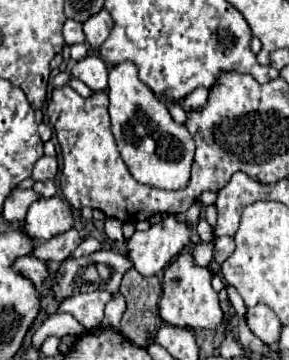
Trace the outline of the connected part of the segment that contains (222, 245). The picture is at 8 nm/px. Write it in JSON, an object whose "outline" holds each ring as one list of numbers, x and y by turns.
{"outline":[[222,236,214,246,214,260,224,262,232,252,234,252,234,238,232,236]]}

